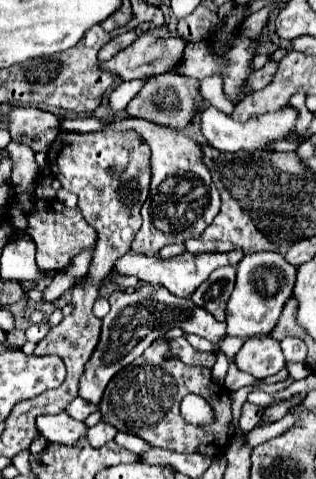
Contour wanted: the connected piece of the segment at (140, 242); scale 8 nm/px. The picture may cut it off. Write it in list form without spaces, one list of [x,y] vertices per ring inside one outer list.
[[[140,118],[116,120],[110,128],[114,130],[134,128],[136,132],[142,132],[144,140],[152,148],[150,194],[142,206],[144,224],[132,242],[132,250],[140,254],[152,254],[152,252],[160,252],[168,244],[176,244],[200,236],[204,228],[212,224],[214,216],[220,212],[220,194],[210,178],[208,168],[200,158],[202,156],[200,144],[180,132],[172,132],[170,128],[150,124],[148,120],[140,120]]]

